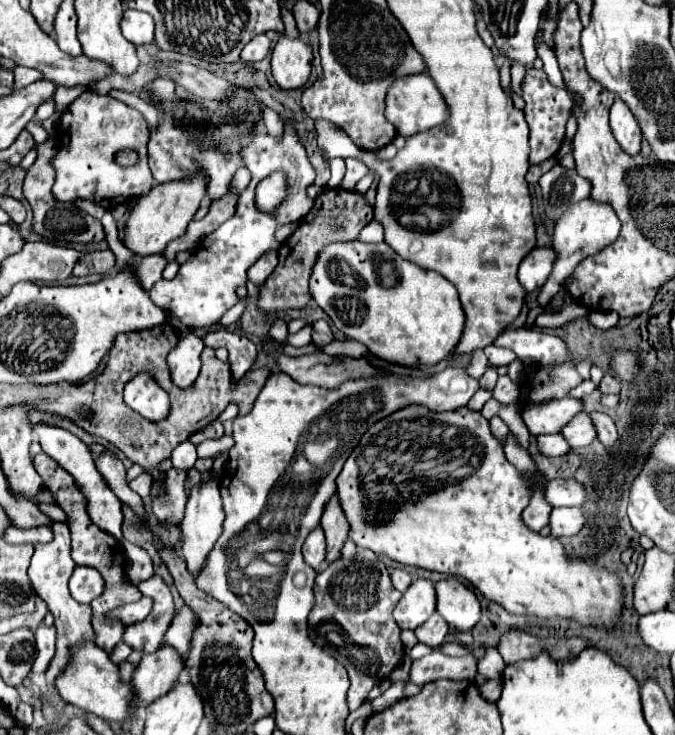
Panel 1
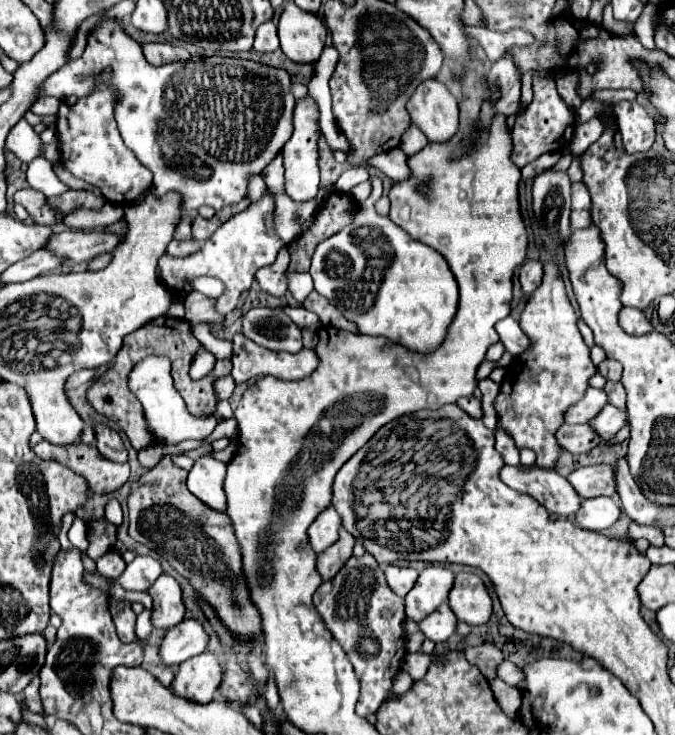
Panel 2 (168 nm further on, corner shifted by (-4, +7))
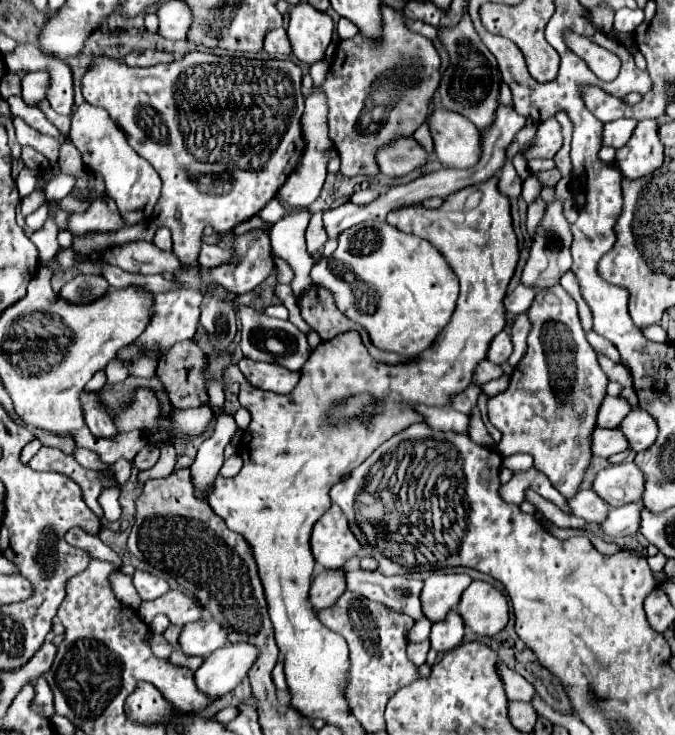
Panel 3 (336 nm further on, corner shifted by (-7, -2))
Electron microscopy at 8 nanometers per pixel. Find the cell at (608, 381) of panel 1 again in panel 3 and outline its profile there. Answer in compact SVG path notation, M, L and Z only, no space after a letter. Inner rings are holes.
M598 354L598 364L600 364L600 368L606 372L606 376L612 382L620 382L624 386L630 386L632 384L632 378L630 378L630 372L626 372L626 366L616 364L616 362L612 362L610 358L606 358L602 354Z

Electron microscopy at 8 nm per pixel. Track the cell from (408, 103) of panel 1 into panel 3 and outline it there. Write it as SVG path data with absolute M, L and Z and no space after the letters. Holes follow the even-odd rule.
M436 106L430 114L436 158L446 168L472 168L482 152L482 132L456 112Z

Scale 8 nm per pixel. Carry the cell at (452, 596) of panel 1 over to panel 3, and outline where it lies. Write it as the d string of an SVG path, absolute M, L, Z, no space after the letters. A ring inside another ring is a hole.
M474 580L462 594L460 616L474 634L494 636L508 624L508 600L492 584Z

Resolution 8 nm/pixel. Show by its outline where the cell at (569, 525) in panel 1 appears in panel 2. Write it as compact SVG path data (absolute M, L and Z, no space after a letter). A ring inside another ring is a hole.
M595 497L595 499L583 499L583 505L579 507L579 513L575 513L575 521L579 527L589 531L601 531L611 527L621 509L611 497Z

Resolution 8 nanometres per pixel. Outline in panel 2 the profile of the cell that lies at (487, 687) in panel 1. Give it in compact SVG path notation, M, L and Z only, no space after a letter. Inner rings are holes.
M493 679L491 681L491 689L493 689L493 693L495 693L495 699L497 699L497 703L499 703L499 707L507 713L507 715L511 715L511 719L515 719L517 717L517 709L519 709L519 705L521 705L521 695L519 695L519 691L515 689L515 687L509 687L505 681L501 681L501 679Z

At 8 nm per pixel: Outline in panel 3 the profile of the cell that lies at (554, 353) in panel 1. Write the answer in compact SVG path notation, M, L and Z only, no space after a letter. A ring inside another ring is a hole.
M500 332L500 334L490 342L486 360L488 360L488 362L494 362L494 364L502 364L502 362L506 362L506 360L510 358L510 354L512 354L510 336L508 336L508 332Z

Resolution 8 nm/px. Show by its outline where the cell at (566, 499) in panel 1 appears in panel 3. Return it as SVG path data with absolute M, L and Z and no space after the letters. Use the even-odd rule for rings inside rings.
M622 462L600 470L592 484L592 490L612 508L616 508L628 502L642 500L644 476L634 462Z

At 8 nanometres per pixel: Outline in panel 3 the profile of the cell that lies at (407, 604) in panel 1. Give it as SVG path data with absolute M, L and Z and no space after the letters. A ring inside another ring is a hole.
M432 574L424 580L422 610L430 622L442 620L460 602L462 592L470 586L468 574Z

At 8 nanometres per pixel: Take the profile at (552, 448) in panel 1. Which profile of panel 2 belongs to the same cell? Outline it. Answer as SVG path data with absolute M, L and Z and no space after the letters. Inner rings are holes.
M561 425L557 441L561 445L561 449L579 455L579 453L587 453L591 451L595 445L599 445L599 435L589 427L589 425Z

